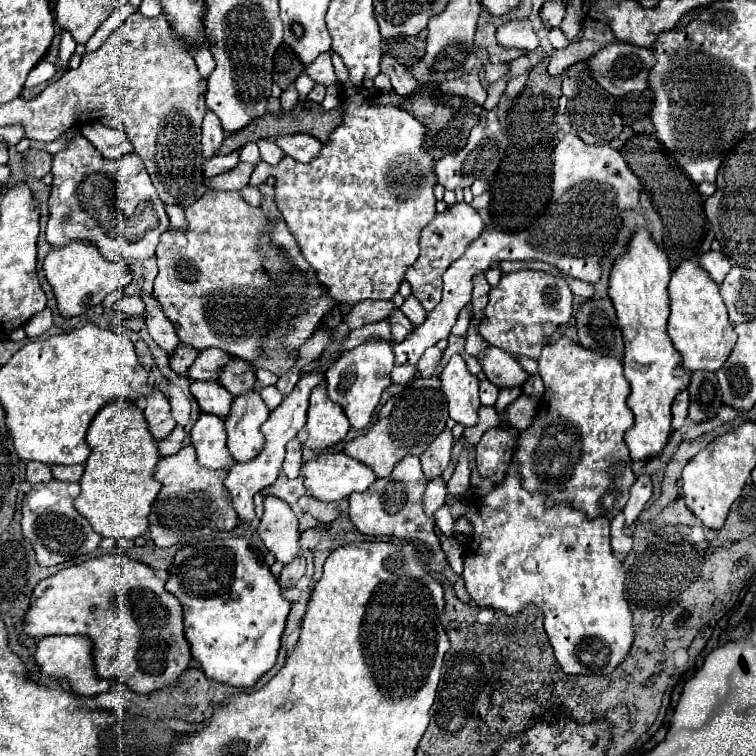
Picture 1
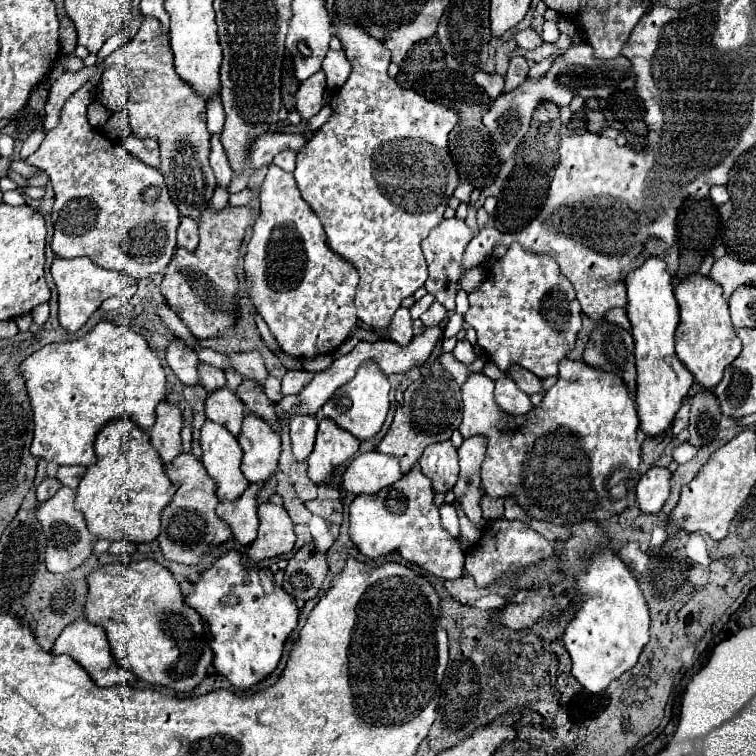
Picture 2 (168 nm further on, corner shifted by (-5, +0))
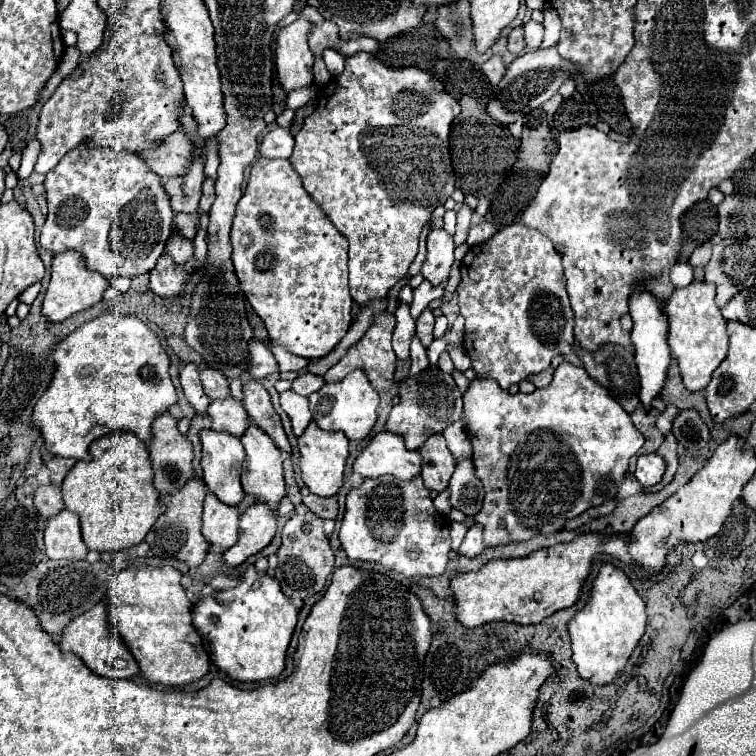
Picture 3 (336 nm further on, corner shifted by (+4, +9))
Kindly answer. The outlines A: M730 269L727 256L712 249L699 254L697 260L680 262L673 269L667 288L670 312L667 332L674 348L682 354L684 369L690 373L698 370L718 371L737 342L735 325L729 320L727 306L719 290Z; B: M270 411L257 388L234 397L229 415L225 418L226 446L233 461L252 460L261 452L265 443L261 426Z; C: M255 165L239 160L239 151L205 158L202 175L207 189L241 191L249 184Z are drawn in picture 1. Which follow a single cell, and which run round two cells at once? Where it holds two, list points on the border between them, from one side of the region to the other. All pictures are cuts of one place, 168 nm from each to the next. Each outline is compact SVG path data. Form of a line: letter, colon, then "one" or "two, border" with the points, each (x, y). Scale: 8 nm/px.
A: two, border (697, 259), (698, 264), (719, 284)
B: one
C: two, border (240, 160), (234, 167), (212, 176), (206, 181)

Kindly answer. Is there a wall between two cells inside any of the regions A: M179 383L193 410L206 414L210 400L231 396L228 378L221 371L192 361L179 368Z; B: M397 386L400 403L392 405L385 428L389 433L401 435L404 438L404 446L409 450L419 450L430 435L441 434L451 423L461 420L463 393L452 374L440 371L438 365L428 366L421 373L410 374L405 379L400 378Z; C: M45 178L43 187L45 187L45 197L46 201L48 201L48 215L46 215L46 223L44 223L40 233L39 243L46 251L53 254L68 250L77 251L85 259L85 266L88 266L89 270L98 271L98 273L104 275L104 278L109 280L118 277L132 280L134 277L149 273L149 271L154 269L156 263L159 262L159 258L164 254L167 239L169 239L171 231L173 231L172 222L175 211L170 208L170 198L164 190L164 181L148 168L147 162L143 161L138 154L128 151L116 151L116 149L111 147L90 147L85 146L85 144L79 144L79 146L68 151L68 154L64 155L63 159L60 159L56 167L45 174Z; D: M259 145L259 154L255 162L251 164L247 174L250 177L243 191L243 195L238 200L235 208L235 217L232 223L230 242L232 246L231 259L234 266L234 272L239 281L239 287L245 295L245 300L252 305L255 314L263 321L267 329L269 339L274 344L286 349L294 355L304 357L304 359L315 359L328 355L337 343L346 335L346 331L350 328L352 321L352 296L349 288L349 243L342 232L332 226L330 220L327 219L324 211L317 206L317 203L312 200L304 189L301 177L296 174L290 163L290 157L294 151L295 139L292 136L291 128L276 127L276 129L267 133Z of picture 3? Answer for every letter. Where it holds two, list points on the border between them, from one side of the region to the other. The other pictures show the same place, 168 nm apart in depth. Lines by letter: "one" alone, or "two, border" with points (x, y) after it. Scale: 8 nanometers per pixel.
A: two, border (200, 365), (198, 368), (198, 378), (203, 392), (210, 399)
B: one
C: one
D: two, border (258, 156), (285, 158), (288, 160)

